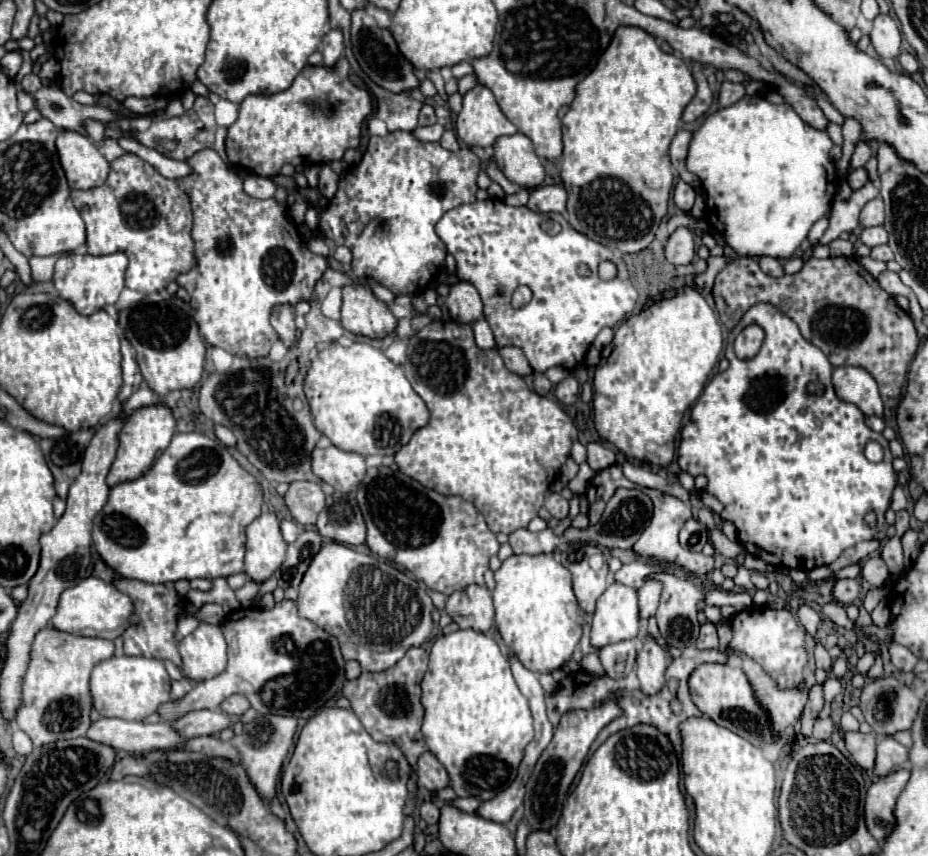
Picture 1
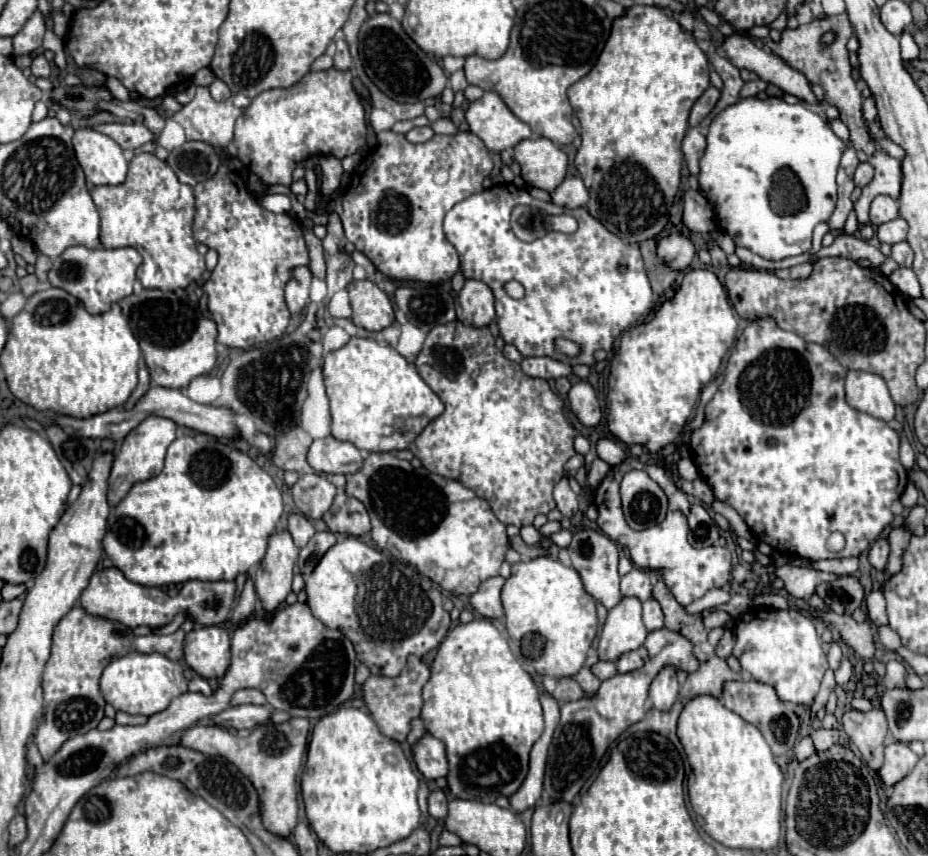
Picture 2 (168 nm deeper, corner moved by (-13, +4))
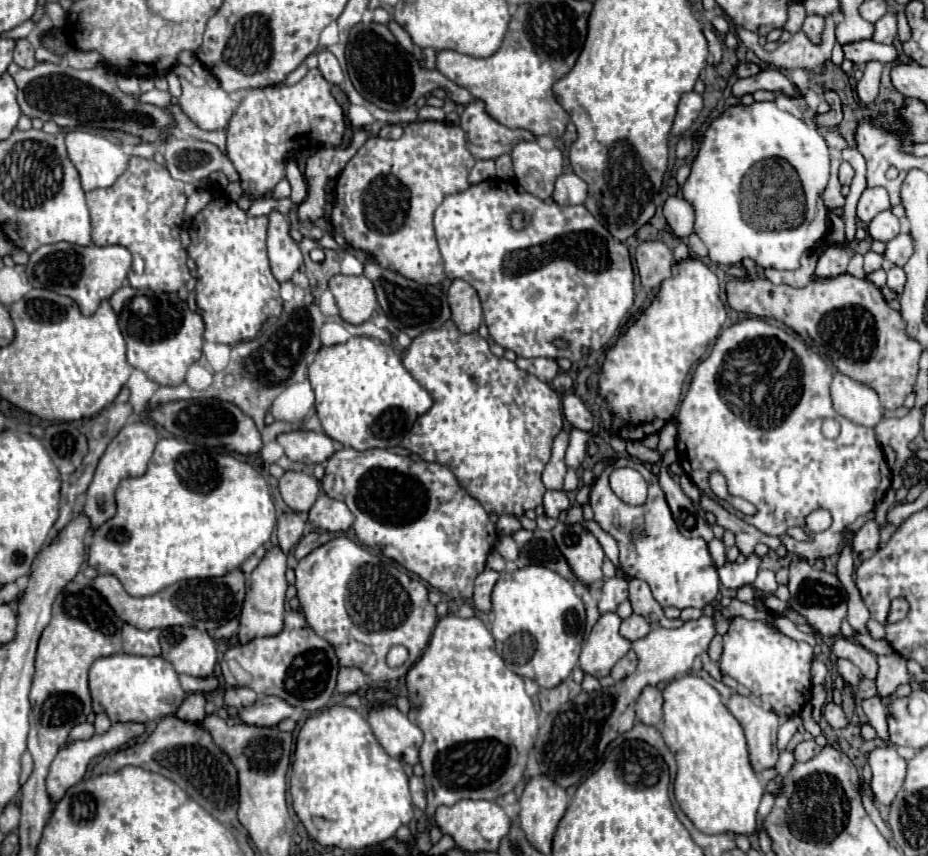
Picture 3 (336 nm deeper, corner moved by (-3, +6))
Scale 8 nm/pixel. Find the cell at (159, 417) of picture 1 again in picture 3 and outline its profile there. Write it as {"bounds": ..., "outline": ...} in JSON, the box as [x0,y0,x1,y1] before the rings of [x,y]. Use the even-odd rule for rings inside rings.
{"bounds":[83,422,159,528],"outline":[[[131,422],[111,440],[111,444],[107,446],[105,454],[101,456],[101,460],[97,464],[97,470],[95,470],[93,482],[87,490],[87,498],[85,498],[85,506],[83,506],[85,514],[91,518],[93,528],[101,526],[103,522],[107,522],[115,514],[117,484],[127,476],[143,476],[145,474],[145,468],[151,460],[157,440],[159,440],[159,434],[157,434],[155,426],[151,426],[147,422]]]}

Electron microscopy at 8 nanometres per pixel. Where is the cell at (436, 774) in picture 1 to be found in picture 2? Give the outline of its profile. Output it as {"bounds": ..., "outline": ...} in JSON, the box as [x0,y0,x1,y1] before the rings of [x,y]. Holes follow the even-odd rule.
{"bounds":[411,734,447,780],"outline":[[[423,734],[411,748],[413,762],[417,770],[427,778],[435,780],[447,774],[447,758],[445,758],[445,746],[439,738],[431,734]]]}

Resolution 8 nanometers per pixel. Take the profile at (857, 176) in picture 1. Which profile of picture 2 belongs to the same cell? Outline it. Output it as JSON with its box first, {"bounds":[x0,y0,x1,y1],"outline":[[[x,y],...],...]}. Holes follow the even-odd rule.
{"bounds":[855,164,873,186],"outline":[[[859,164],[857,166],[857,170],[855,170],[855,186],[867,186],[869,182],[871,182],[871,178],[873,178],[873,168],[871,168],[871,164]]]}

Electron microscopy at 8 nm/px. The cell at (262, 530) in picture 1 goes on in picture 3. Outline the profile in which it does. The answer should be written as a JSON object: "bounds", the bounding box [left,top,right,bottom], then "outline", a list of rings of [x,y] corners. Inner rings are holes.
{"bounds":[239,546,287,642],"outline":[[[273,546],[267,550],[259,566],[247,576],[247,594],[245,604],[241,610],[241,626],[239,626],[239,640],[249,642],[257,636],[273,636],[283,630],[283,614],[285,614],[285,592],[287,592],[287,580],[285,580],[285,562],[287,554],[281,552],[279,546]]]}

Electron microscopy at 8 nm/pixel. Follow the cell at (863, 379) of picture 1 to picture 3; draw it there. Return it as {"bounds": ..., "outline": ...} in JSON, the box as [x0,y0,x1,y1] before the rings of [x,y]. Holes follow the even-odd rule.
{"bounds":[831,372,883,428],"outline":[[[841,372],[833,376],[831,398],[833,398],[833,408],[841,416],[861,426],[873,428],[883,418],[883,408],[881,408],[877,392],[871,386],[861,384]]]}

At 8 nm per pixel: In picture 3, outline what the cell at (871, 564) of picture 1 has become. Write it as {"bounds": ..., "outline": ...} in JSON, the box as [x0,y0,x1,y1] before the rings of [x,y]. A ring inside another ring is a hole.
{"bounds":[853,520,879,554],"outline":[[[869,520],[867,524],[863,524],[855,536],[853,536],[853,550],[857,554],[863,554],[867,550],[877,550],[879,548],[879,526],[875,524],[875,520]]]}

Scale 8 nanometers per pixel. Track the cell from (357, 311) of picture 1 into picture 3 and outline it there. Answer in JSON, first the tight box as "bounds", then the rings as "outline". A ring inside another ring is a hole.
{"bounds":[329,274,377,324],"outline":[[[337,274],[329,280],[329,290],[337,300],[341,318],[349,324],[363,324],[377,310],[373,284],[365,276]]]}

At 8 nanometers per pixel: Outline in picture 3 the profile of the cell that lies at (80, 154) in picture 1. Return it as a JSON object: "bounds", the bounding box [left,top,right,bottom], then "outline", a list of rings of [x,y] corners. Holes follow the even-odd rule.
{"bounds":[65,129,129,190],"outline":[[[86,129],[71,130],[71,132],[65,134],[65,144],[67,144],[69,160],[73,162],[73,166],[77,168],[77,172],[81,176],[83,190],[95,190],[95,188],[113,186],[115,180],[127,168],[129,152],[125,152],[123,146],[117,146],[117,144],[109,142],[100,132]]]}

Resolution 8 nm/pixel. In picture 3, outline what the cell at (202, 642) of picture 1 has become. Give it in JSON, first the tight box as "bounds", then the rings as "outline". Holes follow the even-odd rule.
{"bounds":[161,626,217,678],"outline":[[[173,626],[161,632],[163,658],[169,660],[179,674],[197,678],[211,676],[217,664],[215,640],[199,628]]]}

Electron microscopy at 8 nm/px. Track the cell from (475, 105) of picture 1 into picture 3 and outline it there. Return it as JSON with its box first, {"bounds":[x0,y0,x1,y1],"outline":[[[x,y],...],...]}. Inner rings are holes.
{"bounds":[461,100,535,160],"outline":[[[473,100],[465,106],[463,114],[461,114],[461,128],[465,130],[465,138],[467,138],[467,148],[469,152],[477,158],[477,160],[483,160],[483,158],[499,158],[501,154],[509,154],[513,150],[513,146],[521,140],[535,140],[535,136],[527,130],[511,130],[503,124],[499,124],[495,118],[491,118],[485,110],[485,104],[481,100]]]}

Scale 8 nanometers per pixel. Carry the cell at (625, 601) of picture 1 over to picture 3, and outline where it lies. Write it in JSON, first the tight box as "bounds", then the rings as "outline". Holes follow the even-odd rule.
{"bounds":[579,612,631,678],"outline":[[[615,612],[601,614],[601,618],[597,620],[589,638],[583,644],[579,664],[585,674],[591,674],[595,678],[607,676],[615,662],[629,652],[631,642],[619,634],[619,626],[621,626],[619,614]]]}

